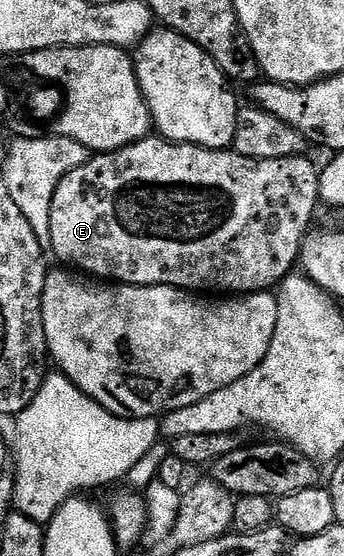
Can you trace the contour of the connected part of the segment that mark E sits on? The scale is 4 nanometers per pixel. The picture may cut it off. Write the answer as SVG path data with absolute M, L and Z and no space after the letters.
M148 138L139 140L135 144L130 144L124 148L118 148L115 152L101 152L92 155L87 163L81 165L77 170L73 170L64 178L63 181L57 186L57 190L53 194L53 202L51 203L51 213L49 214L49 222L51 223L51 241L53 242L53 256L54 259L60 260L60 265L74 266L80 273L92 272L92 277L102 278L107 282L118 282L120 284L164 284L170 288L186 288L188 292L196 294L250 294L253 292L265 292L274 289L276 286L283 283L286 276L292 275L294 266L296 267L297 261L301 256L301 249L303 241L308 235L309 229L312 227L311 219L315 216L315 207L320 207L321 201L319 199L319 173L320 169L315 168L315 164L311 160L307 160L306 155L290 156L289 158L277 158L276 160L254 160L253 158L245 158L238 156L233 150L216 150L213 148L198 148L196 144L177 144L170 140L162 138Z

